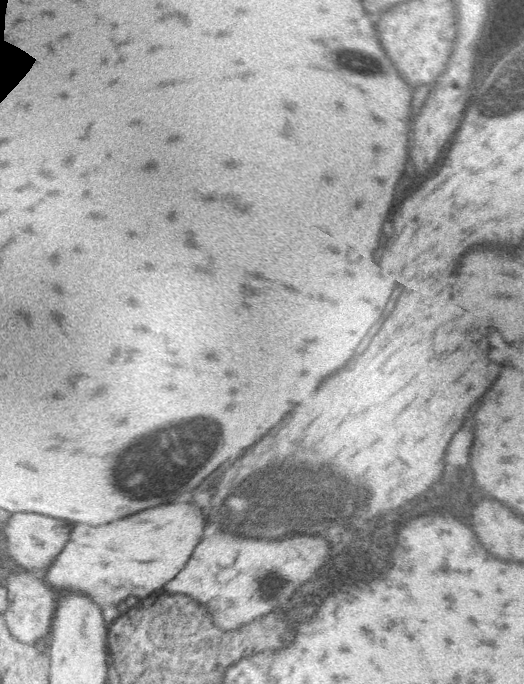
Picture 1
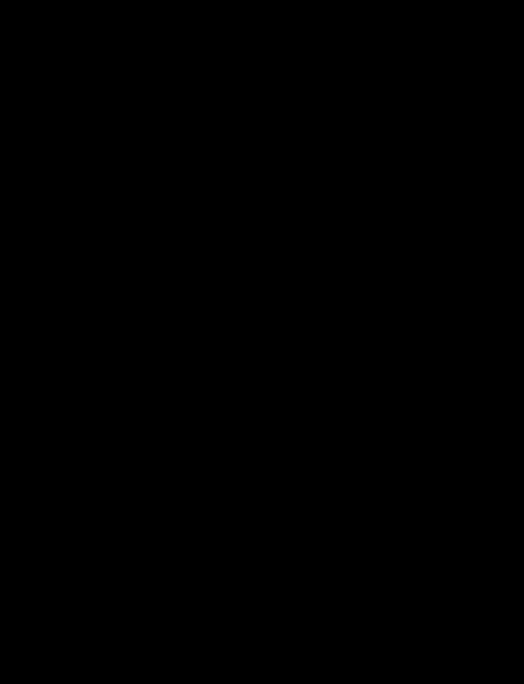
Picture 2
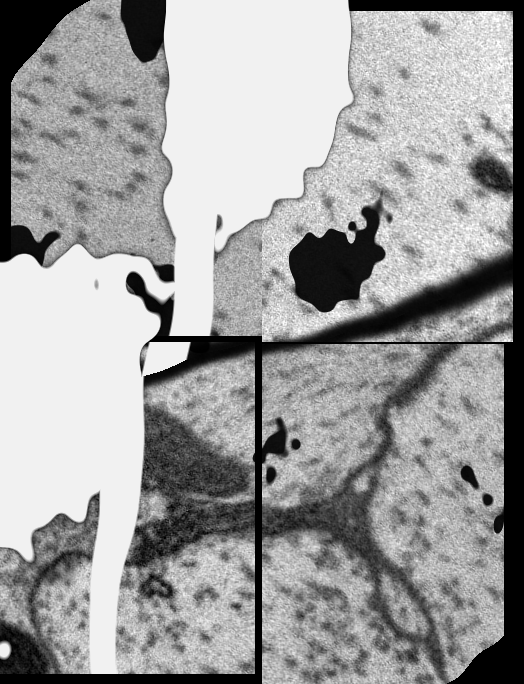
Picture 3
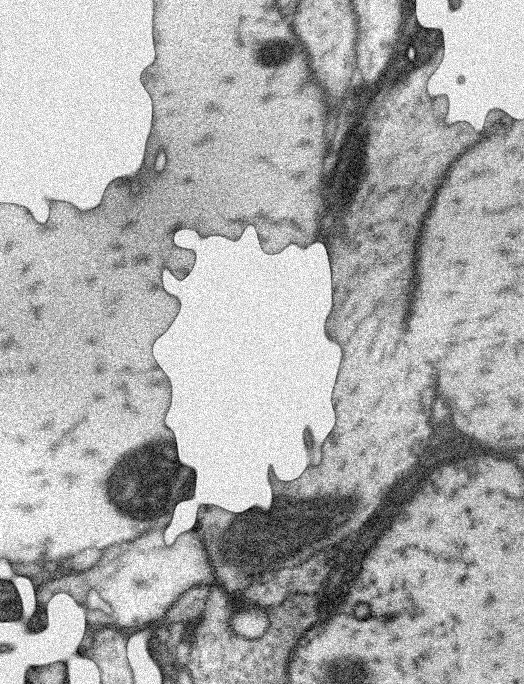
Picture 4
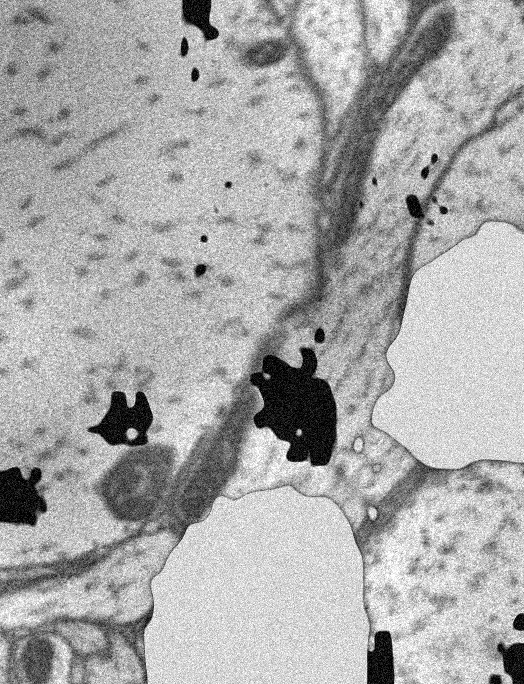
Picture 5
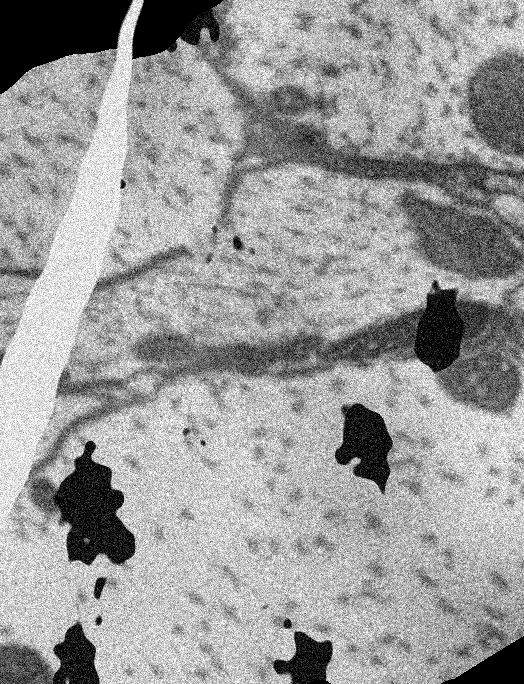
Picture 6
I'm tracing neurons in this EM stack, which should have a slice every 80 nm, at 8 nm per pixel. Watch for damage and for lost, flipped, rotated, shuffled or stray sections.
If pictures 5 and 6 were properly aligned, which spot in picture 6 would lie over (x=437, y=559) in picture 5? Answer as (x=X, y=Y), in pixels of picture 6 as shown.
(x=384, y=75)

